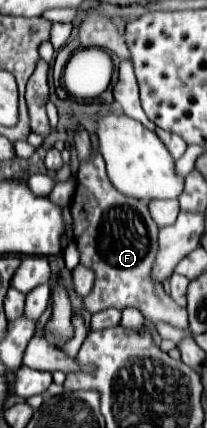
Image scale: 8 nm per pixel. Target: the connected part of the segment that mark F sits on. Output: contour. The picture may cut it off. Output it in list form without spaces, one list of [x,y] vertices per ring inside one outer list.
[[[91,133],[91,157],[79,165],[77,189],[71,201],[73,217],[73,241],[81,253],[81,265],[95,273],[95,285],[87,297],[83,297],[83,309],[99,313],[115,307],[137,307],[147,321],[165,321],[179,329],[187,329],[187,311],[165,293],[163,285],[151,277],[153,259],[157,257],[157,233],[159,227],[149,213],[149,205],[135,197],[119,193],[105,173],[105,163],[97,147],[97,133]]]

